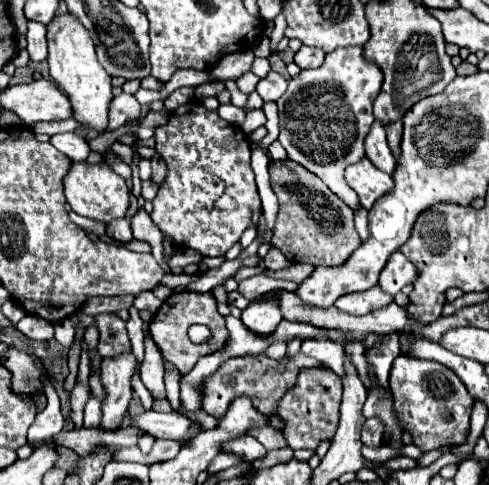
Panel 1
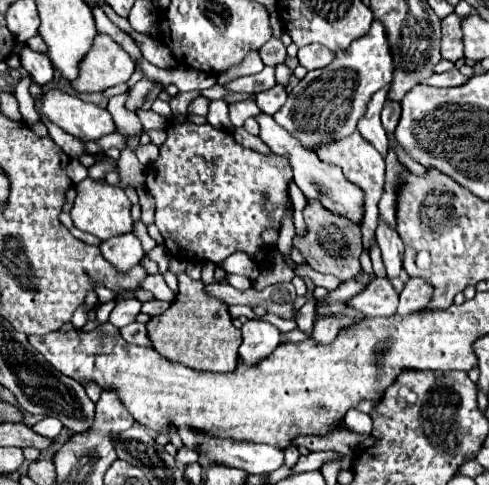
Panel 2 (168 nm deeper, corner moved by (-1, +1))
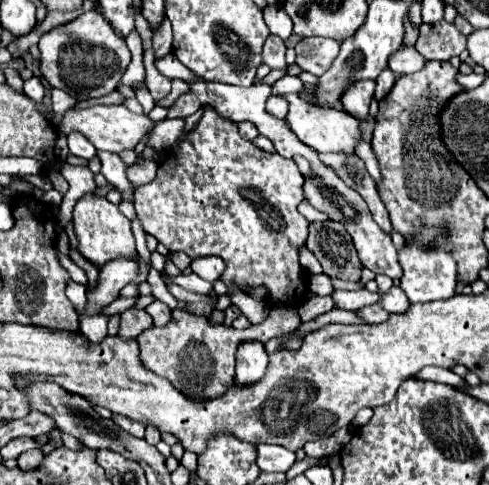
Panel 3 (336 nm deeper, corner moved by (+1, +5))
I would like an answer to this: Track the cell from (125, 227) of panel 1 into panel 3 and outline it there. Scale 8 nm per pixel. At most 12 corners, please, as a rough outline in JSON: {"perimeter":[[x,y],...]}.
{"perimeter":[[114,258],[88,292],[84,314],[100,310],[140,274],[132,258]]}

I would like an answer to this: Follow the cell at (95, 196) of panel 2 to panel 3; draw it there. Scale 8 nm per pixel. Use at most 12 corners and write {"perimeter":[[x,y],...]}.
{"perimeter":[[106,196],[74,206],[80,254],[96,266],[136,254],[130,220]]}

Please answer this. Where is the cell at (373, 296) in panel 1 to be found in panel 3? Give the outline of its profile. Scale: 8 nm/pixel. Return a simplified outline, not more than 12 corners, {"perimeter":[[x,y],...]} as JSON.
{"perimeter":[[400,286],[380,294],[384,310],[404,312],[410,302]]}

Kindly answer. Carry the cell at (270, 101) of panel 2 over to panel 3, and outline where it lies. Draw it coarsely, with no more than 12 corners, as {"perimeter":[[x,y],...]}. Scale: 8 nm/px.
{"perimeter":[[270,96],[266,110],[284,120],[288,114],[288,100]]}

